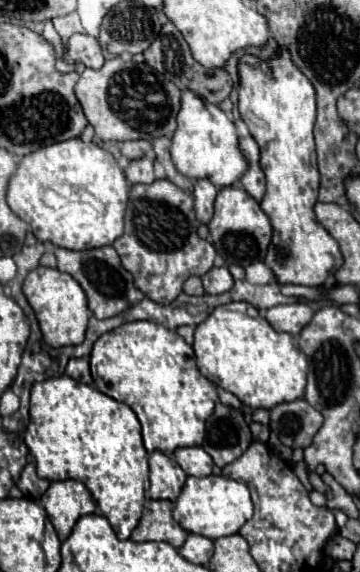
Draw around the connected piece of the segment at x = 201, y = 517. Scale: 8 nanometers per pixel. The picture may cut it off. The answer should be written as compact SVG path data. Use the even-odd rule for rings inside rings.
M216 475L188 477L174 507L174 519L184 531L204 535L208 539L218 539L238 533L240 527L252 517L252 513L254 505L248 487L240 481Z

